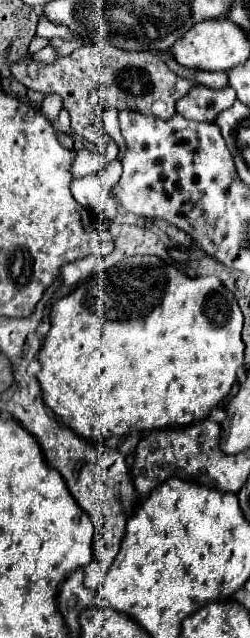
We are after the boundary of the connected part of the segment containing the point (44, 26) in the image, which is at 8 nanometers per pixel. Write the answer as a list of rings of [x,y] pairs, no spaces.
[[[39,18],[37,36],[49,38],[49,40],[51,40],[51,38],[73,38],[73,32],[71,32],[67,26],[53,24],[53,22],[49,22],[47,18]]]

